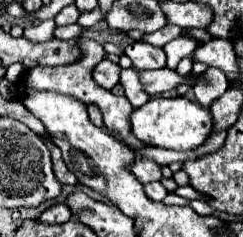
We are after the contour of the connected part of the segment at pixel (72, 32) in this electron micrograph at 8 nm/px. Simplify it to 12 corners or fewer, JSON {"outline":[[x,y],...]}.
{"outline":[[78,24],[56,26],[54,37],[70,40],[80,36]]}

